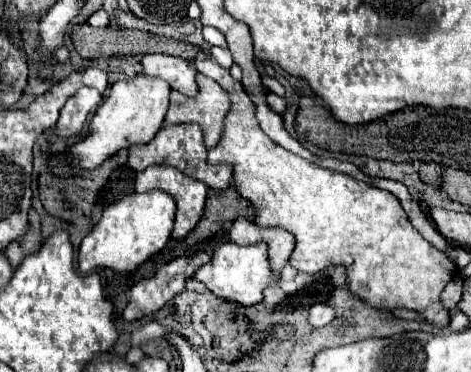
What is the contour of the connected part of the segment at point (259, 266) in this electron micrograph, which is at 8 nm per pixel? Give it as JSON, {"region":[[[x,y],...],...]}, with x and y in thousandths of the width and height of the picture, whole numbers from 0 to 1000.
{"region":[[[490,648],[461,664],[461,680],[452,680],[448,707],[431,712],[414,750],[427,755],[448,788],[478,809],[499,809],[512,820],[546,820],[558,804],[558,777],[575,761],[575,718],[567,702],[567,659],[541,653],[524,664],[507,664]]]}

